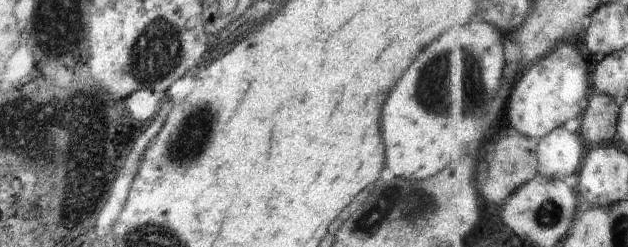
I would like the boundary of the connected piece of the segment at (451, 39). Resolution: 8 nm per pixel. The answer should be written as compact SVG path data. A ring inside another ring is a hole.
M486 18L480 22L466 26L466 30L456 28L448 30L440 38L436 38L430 46L426 46L416 60L408 66L396 88L392 90L390 98L382 106L382 138L386 144L386 158L388 168L402 178L408 180L422 180L430 178L454 162L454 158L466 158L468 148L472 142L478 142L486 126L492 118L498 118L504 110L504 98L500 96L504 84L504 68L506 68L506 50L502 42L502 34L488 22Z

